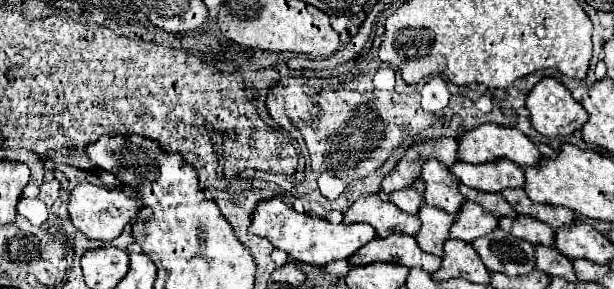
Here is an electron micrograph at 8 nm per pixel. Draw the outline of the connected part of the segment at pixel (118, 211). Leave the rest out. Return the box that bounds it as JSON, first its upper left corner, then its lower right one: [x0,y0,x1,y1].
[68,183,138,241]

